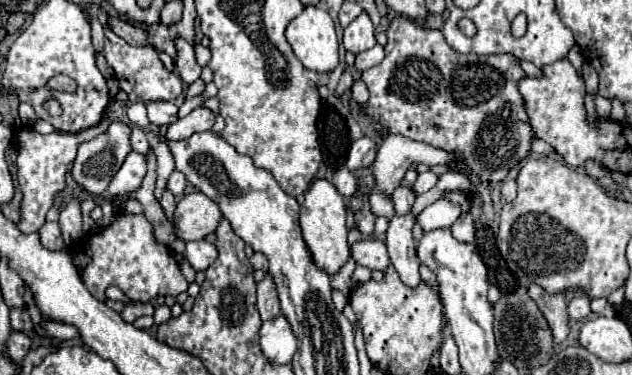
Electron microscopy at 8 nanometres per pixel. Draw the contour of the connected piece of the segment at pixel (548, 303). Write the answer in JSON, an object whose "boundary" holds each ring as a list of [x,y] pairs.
{"boundary":[[[530,285],[528,287],[528,295],[536,301],[538,309],[544,313],[552,335],[554,335],[554,343],[562,343],[568,337],[568,313],[566,313],[566,297],[560,295],[548,295],[540,285]]]}

